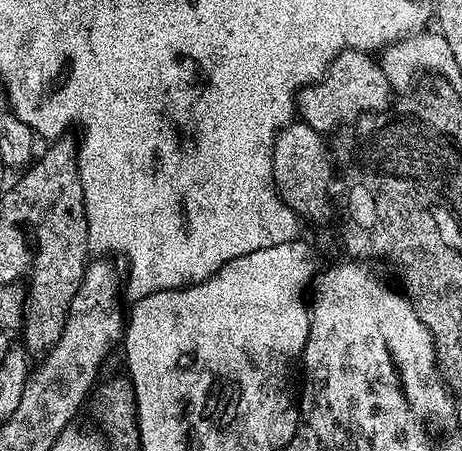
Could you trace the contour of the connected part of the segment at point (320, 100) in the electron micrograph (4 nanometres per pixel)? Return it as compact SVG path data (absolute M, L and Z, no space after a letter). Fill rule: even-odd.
M346 49L335 56L335 62L326 77L299 90L297 113L309 127L324 135L330 135L334 129L347 124L350 126L364 115L390 110L391 97L393 98L391 84L389 79L385 79L385 71L378 60L370 52Z

